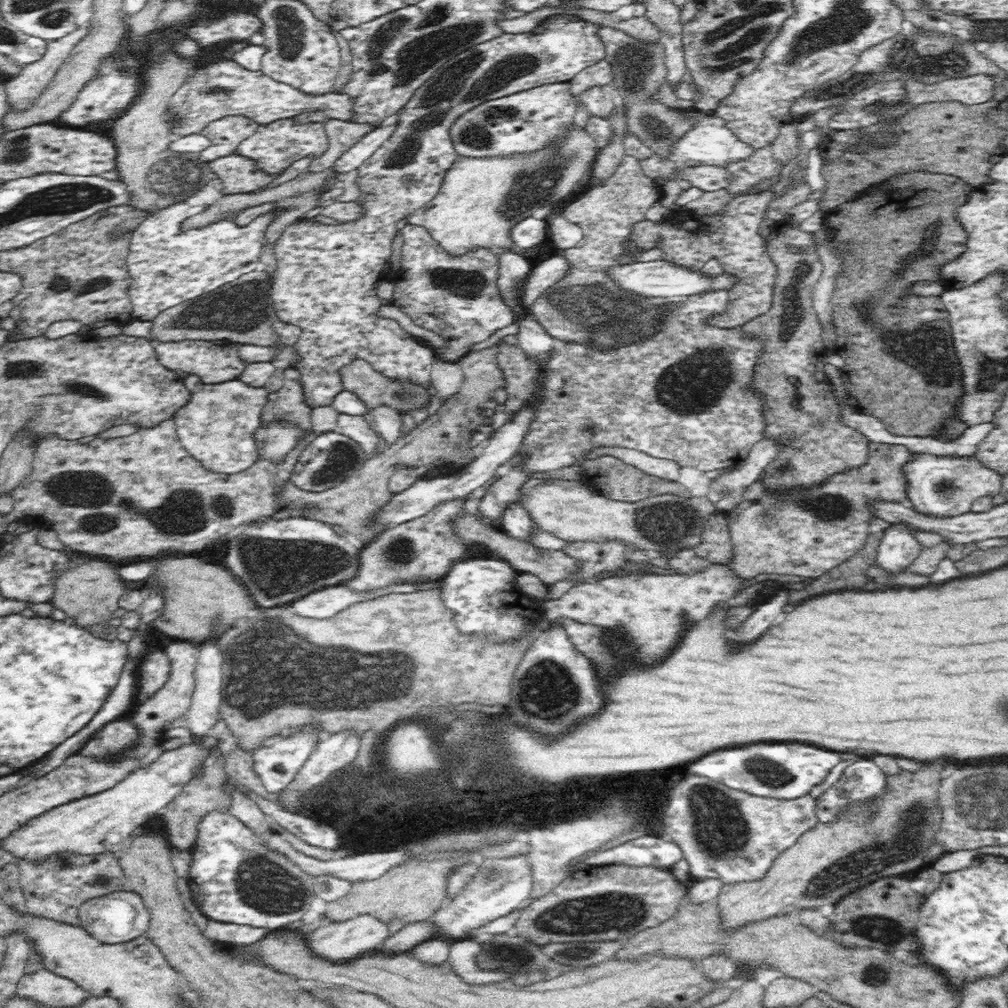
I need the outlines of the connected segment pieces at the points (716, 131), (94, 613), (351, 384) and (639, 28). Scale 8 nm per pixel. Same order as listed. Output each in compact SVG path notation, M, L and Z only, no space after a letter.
M696 106L680 110L680 114L686 114L686 118L694 118L696 120L696 128L688 130L688 134L684 134L678 142L672 144L670 148L670 156L660 156L656 154L652 148L644 146L644 142L636 136L636 134L626 134L624 138L624 148L626 148L626 156L638 158L642 164L644 174L648 174L650 178L666 178L666 180L678 180L676 172L682 166L700 166L700 164L708 164L708 166L728 166L732 162L740 162L746 160L754 154L754 148L748 146L746 142L742 142L740 138L736 138L736 134L732 134L732 128L728 128L728 124L724 124L724 120L720 116L716 116L716 112L706 112L706 110L698 110Z
M74 556L74 564L68 572L60 574L56 578L56 594L50 600L52 606L58 610L64 610L68 616L76 616L78 624L82 628L88 628L90 624L108 622L112 618L112 612L120 608L120 598L126 594L126 584L118 574L118 566L112 566L112 562L104 562L104 558L96 556Z
M356 360L352 364L348 364L346 368L340 370L340 378L342 378L342 386L346 390L350 390L352 394L360 396L360 400L368 406L368 408L380 408L380 406L392 406L394 410L408 412L412 408L422 408L422 406L430 406L428 400L428 388L422 388L420 384L410 384L410 382L398 382L398 380L390 380L384 374L376 372L368 362L364 360Z
M540 8L540 10L534 10L530 14L522 14L518 18L510 18L506 22L496 22L504 34L526 34L526 32L534 32L542 20L550 18L550 16L556 16L556 14L572 14L572 16L580 16L582 20L586 22L594 22L594 24L602 24L602 26L610 26L610 28L620 28L622 32L626 32L628 36L636 38L636 40L642 40L642 42L648 42L652 44L656 38L660 38L658 34L658 28L646 18L634 18L630 22L624 22L620 26L616 26L612 20L610 20L610 12L598 12L598 10L586 10L586 8L578 8L578 10L556 10L556 8Z

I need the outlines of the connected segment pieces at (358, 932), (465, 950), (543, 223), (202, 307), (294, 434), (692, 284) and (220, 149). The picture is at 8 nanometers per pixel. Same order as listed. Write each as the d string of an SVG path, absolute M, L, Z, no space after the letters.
M362 914L346 922L328 922L328 926L318 928L310 934L308 944L312 944L312 952L324 960L354 962L356 958L364 958L364 954L372 954L372 950L380 950L386 938L390 938L388 926L370 914Z
M472 940L456 942L450 946L450 968L456 972L456 976L468 984L468 986L486 986L486 984L500 984L510 978L514 978L508 972L496 972L496 970L478 970L474 958L480 952L480 946Z
M528 216L516 222L516 226L510 230L510 236L512 236L512 246L516 248L516 252L534 250L544 240L548 240L548 220Z
M250 272L238 280L220 286L220 290L206 292L190 302L164 310L150 324L148 342L170 344L170 342L232 342L246 346L280 346L280 336L276 336L276 308L272 302L272 276L266 272Z
M274 420L268 426L260 424L254 432L256 438L256 450L260 460L272 460L272 462L284 462L284 458L298 446L302 438L312 444L318 438L318 432L302 430L300 426L286 422L286 420Z
M654 260L654 262L636 262L636 264L616 264L608 268L608 276L612 282L624 290L624 292L634 292L644 298L684 298L690 294L700 294L706 290L732 290L738 282L738 278L730 274L722 276L702 276L702 272L690 272L684 270L668 260Z
M246 118L216 120L202 130L202 136L210 140L210 146L198 156L202 162L228 158L246 138L256 134L256 130L258 130L258 124L254 124L254 120L246 120Z

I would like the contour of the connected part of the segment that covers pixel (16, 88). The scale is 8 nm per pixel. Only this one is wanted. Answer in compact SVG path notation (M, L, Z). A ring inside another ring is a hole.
M80 26L80 30L74 30L68 34L68 38L60 38L56 42L46 42L46 54L32 64L26 64L18 76L10 78L6 82L6 94L8 104L18 110L28 110L34 100L48 88L54 74L62 68L64 60L70 56L74 46L90 34L90 26Z

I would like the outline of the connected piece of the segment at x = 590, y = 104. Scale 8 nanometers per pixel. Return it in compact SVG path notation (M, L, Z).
M592 86L592 88L586 88L586 92L582 90L582 94L578 96L578 102L582 102L592 116L608 118L612 116L616 106L624 104L624 98L620 88L616 86Z

